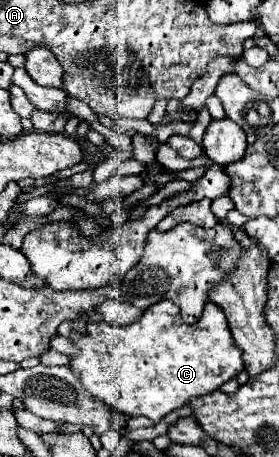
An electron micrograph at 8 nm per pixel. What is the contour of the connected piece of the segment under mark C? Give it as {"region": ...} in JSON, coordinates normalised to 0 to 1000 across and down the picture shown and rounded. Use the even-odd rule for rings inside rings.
{"region":[[[573,659],[530,672],[516,689],[466,711],[315,707],[315,729],[315,737],[251,737],[294,764],[280,781],[258,781],[251,803],[287,816],[301,847],[315,847],[330,864],[466,912],[516,908],[566,926],[588,908],[645,895],[681,873],[774,856],[796,838],[824,834],[860,816],[860,807],[875,807],[867,768],[839,755],[839,742],[810,720],[810,698],[767,663],[746,663],[746,672],[731,676],[731,698],[717,698],[703,716],[652,707],[638,667],[624,667],[616,659]]]}

